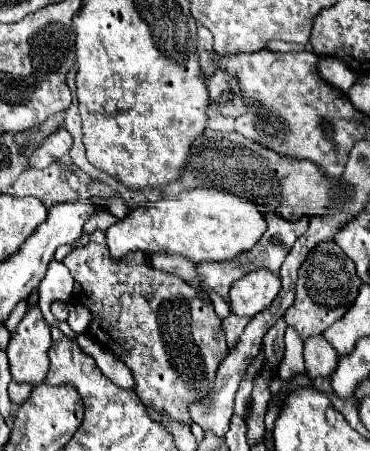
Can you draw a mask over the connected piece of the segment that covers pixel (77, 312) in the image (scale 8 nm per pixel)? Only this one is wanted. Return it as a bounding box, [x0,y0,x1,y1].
[68,305,90,333]

